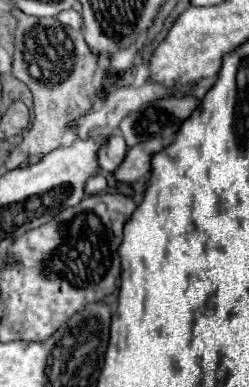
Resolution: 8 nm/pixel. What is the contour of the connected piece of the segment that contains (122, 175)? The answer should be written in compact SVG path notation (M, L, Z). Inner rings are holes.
M158 139L144 141L140 145L130 147L126 157L124 157L124 161L120 163L120 167L112 175L120 183L134 183L134 181L138 181L142 175L150 173L150 157L152 157L152 153L156 153L160 149L164 149L164 143L158 141Z

